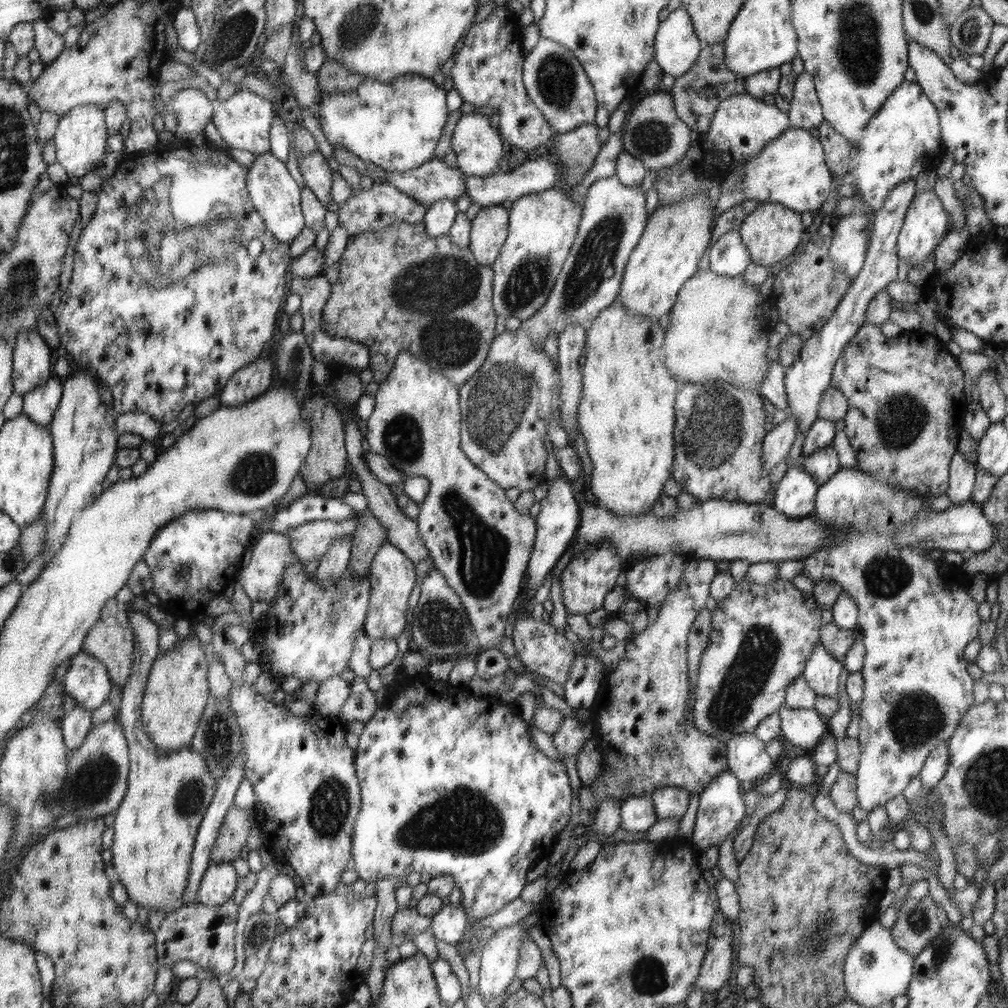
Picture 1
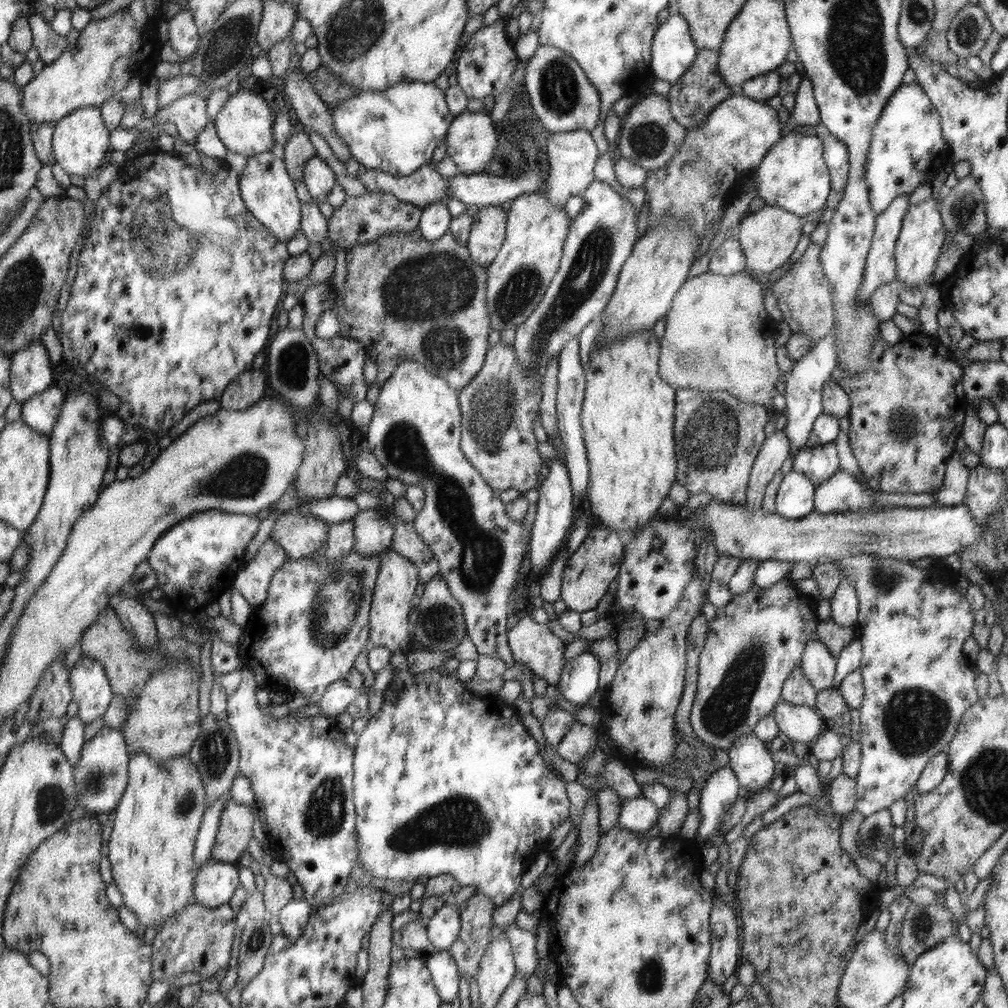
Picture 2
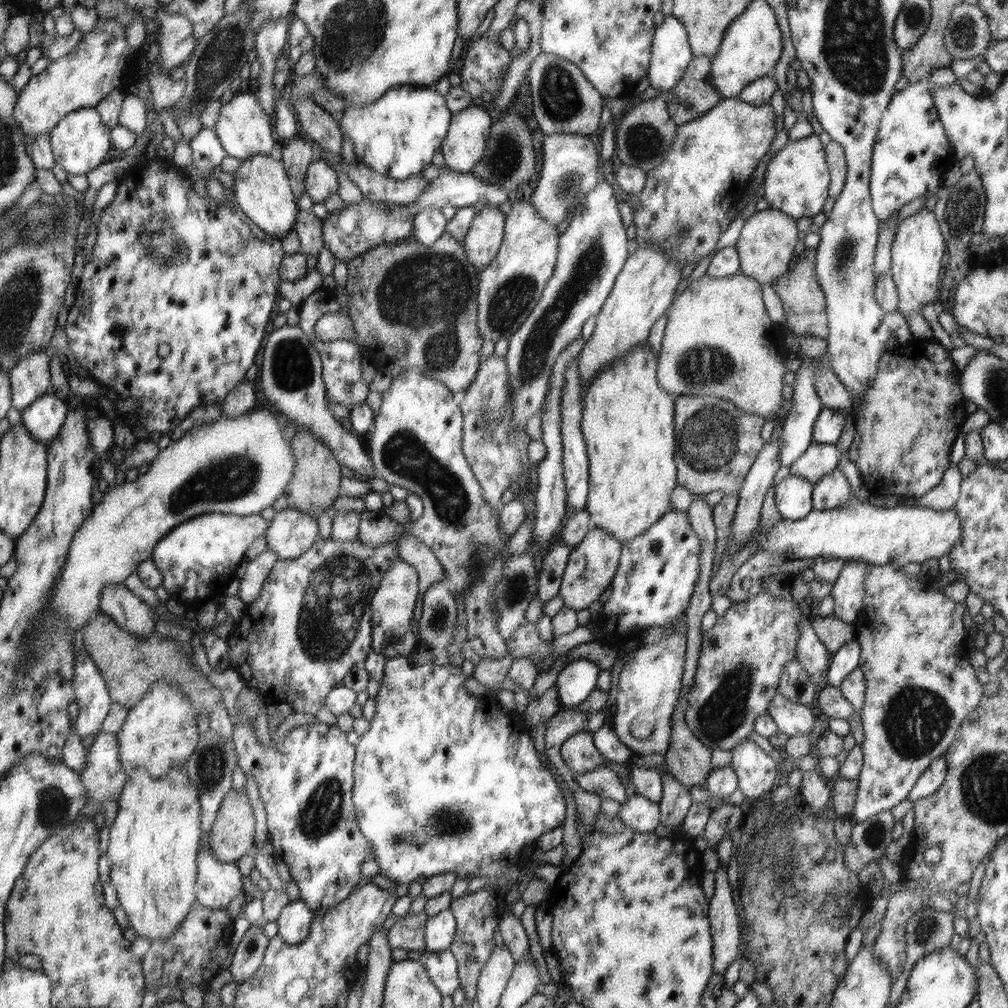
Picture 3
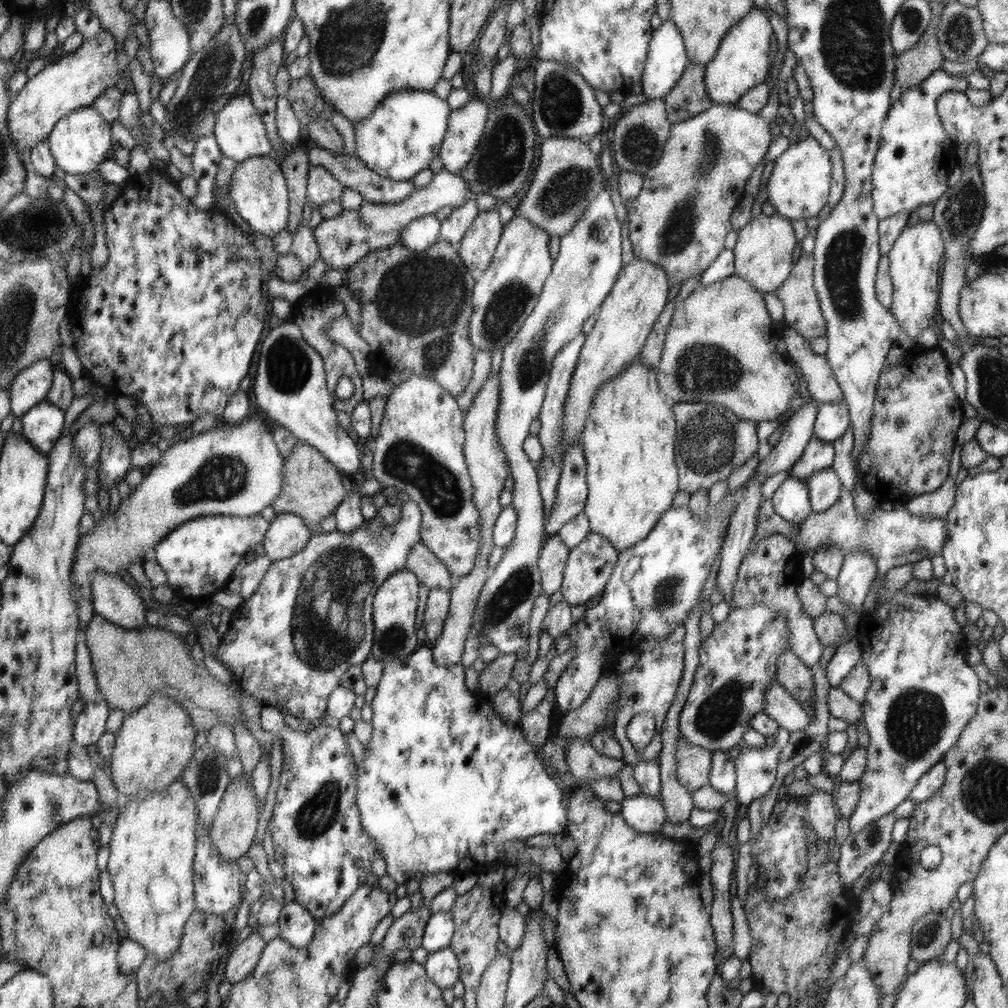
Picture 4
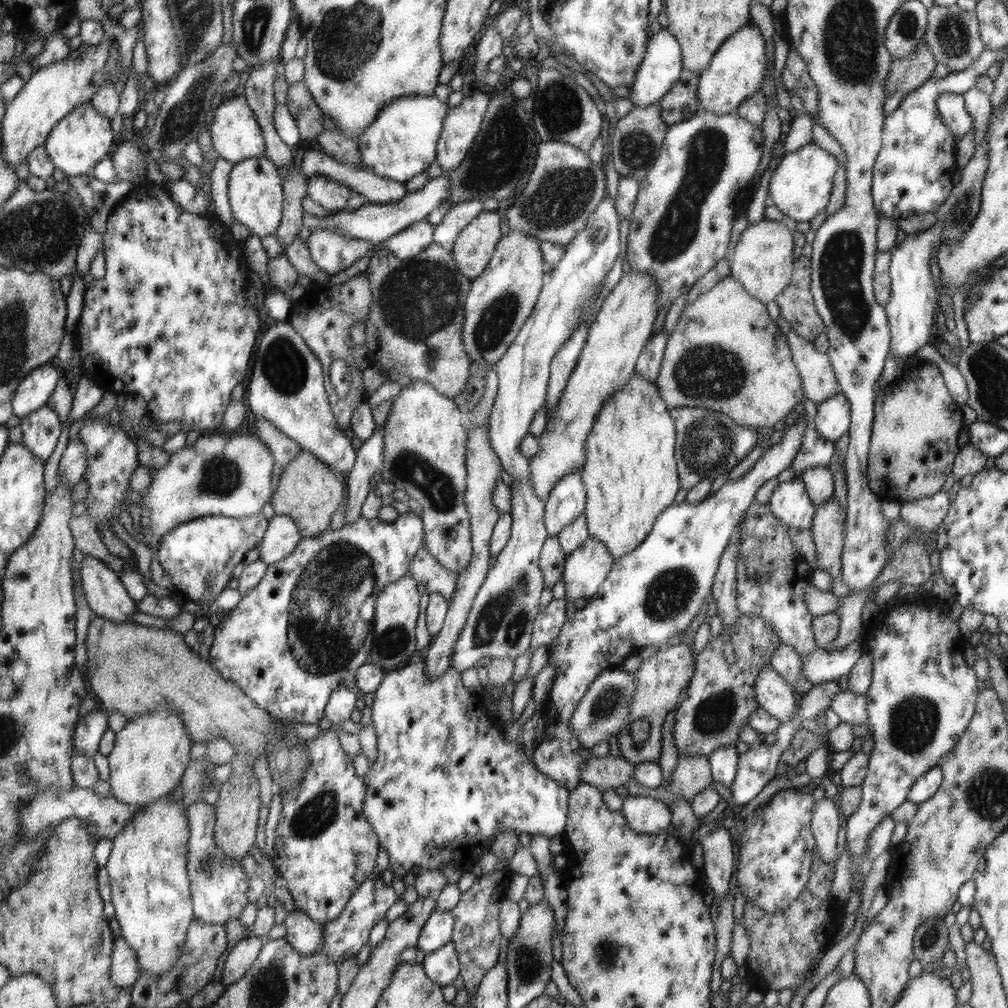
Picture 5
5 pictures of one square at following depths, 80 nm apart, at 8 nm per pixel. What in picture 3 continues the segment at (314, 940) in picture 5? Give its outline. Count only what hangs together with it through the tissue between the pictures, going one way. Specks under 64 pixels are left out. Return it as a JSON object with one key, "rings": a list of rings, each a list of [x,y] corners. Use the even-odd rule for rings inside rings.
{"rings":[[[290,901],[275,920],[278,924],[278,935],[289,944],[301,944],[308,937],[314,915],[305,902]]]}

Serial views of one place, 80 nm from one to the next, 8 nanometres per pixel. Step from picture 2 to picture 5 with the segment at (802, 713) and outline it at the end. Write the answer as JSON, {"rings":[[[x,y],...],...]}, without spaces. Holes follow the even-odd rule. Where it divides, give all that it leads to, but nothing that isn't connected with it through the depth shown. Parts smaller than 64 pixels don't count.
{"rings":[[[770,663],[761,668],[754,692],[757,703],[782,724],[793,719],[798,706],[797,692]]]}

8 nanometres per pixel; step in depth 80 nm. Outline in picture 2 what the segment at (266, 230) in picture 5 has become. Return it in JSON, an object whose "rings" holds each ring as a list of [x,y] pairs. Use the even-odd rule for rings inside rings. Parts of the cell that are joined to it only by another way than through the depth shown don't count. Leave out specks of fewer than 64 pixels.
{"rings":[[[264,152],[247,157],[244,170],[240,173],[240,189],[246,207],[254,215],[254,218],[260,220],[275,237],[287,241],[301,230],[300,200],[296,197],[293,177],[285,167],[285,161],[280,154]]]}

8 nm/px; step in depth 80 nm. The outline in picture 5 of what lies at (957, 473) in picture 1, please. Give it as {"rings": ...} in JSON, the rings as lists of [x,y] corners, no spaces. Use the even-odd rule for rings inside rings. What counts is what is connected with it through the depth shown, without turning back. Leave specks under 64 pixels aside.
{"rings":[[[942,490],[933,496],[902,504],[900,518],[914,531],[932,533],[945,520],[950,506],[949,494]]]}

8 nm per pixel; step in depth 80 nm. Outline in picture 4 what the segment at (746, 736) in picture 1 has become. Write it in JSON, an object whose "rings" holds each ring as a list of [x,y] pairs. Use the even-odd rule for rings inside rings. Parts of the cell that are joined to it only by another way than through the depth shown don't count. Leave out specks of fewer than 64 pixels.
{"rings":[[[782,728],[775,741],[765,747],[750,747],[742,744],[734,764],[737,771],[736,800],[738,804],[750,804],[762,798],[776,782],[776,766],[781,750],[788,745],[791,732]]]}

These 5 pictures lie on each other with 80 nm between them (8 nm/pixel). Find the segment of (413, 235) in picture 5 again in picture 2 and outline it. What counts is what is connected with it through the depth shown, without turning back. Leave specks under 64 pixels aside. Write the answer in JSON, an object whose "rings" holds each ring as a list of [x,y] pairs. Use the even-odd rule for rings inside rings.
{"rings":[[[436,201],[422,208],[417,228],[426,240],[434,242],[449,232],[452,219],[453,217],[450,215],[446,203]]]}

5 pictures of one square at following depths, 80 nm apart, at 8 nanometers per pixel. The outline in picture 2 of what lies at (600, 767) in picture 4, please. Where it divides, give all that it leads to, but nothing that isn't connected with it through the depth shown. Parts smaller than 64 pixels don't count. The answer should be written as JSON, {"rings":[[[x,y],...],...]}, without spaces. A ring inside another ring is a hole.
{"rings":[[[576,722],[565,736],[565,739],[557,746],[556,752],[564,760],[578,766],[578,764],[581,764],[595,750],[598,738],[598,729]]]}

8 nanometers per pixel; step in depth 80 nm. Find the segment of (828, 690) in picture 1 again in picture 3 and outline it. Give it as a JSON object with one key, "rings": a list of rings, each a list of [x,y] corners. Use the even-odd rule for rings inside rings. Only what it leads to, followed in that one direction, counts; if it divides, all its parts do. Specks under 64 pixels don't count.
{"rings":[[[806,615],[799,618],[800,635],[797,638],[797,659],[817,686],[820,681],[826,681],[828,684],[832,652],[818,638],[811,621],[812,618]]]}

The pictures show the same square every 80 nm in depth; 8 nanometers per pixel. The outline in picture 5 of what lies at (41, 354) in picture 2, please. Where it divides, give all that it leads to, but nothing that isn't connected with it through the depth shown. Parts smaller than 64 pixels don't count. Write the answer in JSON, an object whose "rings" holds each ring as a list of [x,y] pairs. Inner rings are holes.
{"rings":[[[43,364],[42,368],[29,372],[10,400],[15,414],[21,419],[41,410],[52,396],[59,380],[60,372],[50,364]]]}

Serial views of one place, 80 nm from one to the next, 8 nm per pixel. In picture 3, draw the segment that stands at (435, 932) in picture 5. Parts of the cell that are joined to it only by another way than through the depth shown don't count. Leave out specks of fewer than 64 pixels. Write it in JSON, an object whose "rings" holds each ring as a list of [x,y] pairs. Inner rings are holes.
{"rings":[[[450,908],[429,917],[425,924],[426,953],[450,949],[456,932],[455,916]]]}

